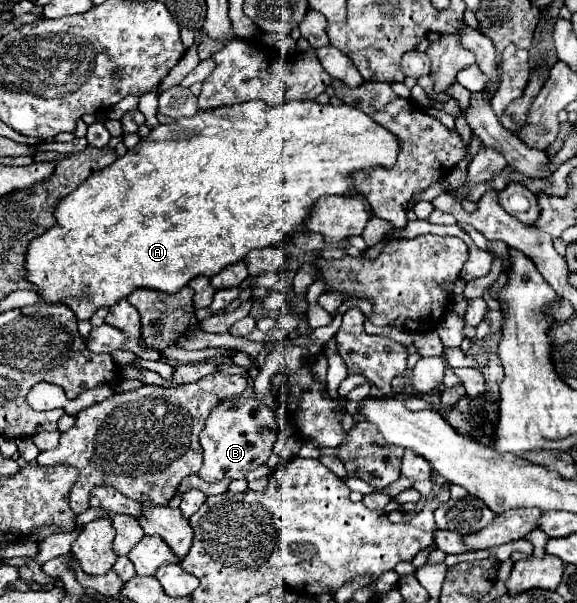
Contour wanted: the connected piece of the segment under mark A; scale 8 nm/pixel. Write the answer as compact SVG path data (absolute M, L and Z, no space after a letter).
M252 100L244 104L234 104L228 108L218 108L212 112L198 112L192 118L180 118L170 124L160 124L150 130L148 136L140 138L140 142L130 148L124 156L116 158L110 166L94 172L84 180L76 190L72 190L66 198L62 198L56 208L54 208L54 218L56 224L46 230L42 236L30 240L26 248L26 260L24 260L24 278L36 288L34 292L40 296L40 302L44 304L64 304L68 306L78 320L90 320L90 316L106 306L110 308L118 300L130 296L132 290L136 288L148 288L148 290L158 290L166 294L176 294L182 286L186 286L192 278L196 276L214 276L222 268L236 264L244 260L244 256L250 250L256 248L266 248L272 244L282 242L284 238L292 236L296 228L302 224L308 208L320 198L328 194L338 194L346 196L352 188L352 172L354 170L370 170L372 166L392 166L396 162L400 150L400 142L396 138L380 128L368 114L362 110L350 106L350 104L318 104L318 102L298 102L298 100L288 100L280 106L268 106L264 102Z

